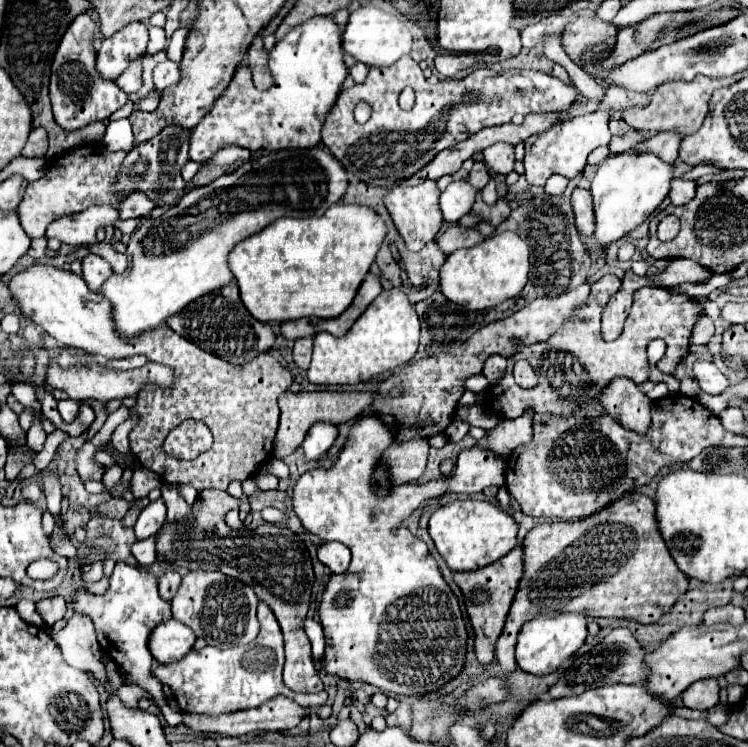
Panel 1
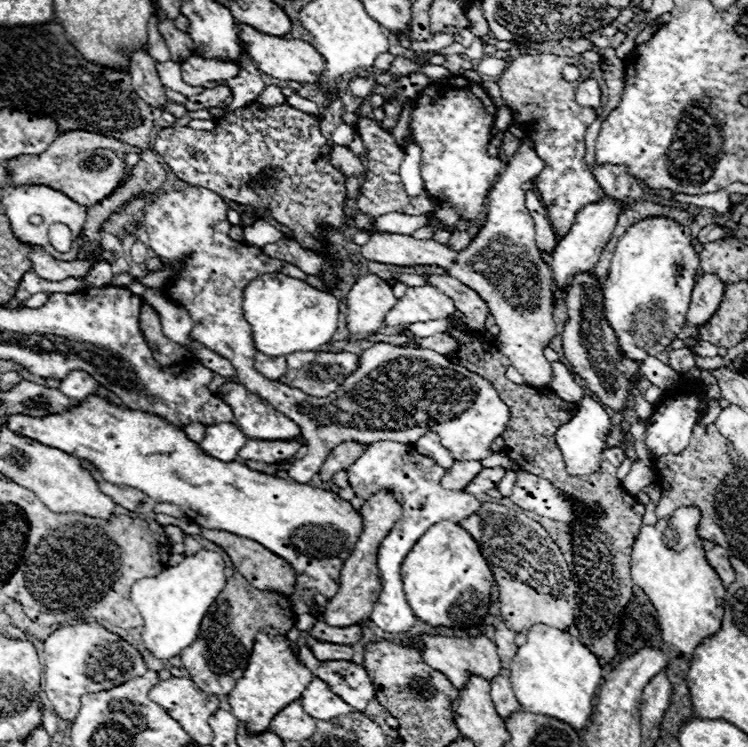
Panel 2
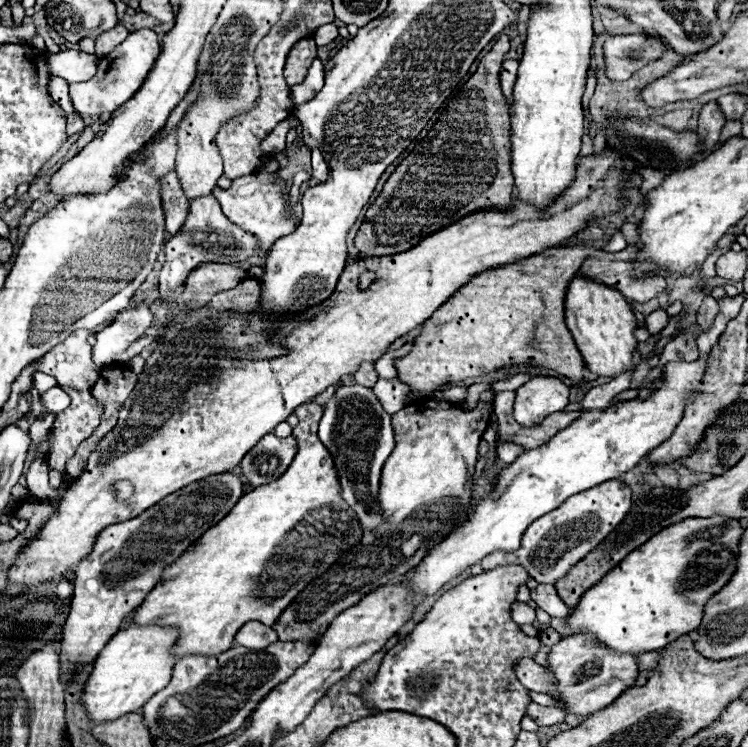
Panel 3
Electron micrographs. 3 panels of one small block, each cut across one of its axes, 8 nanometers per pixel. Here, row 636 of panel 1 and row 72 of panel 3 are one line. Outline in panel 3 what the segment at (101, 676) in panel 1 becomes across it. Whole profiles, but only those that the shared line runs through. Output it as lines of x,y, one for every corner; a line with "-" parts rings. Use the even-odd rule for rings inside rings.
66,50
48,56
48,66
54,76
64,78
68,84
86,82
96,74
98,56
80,52
80,50

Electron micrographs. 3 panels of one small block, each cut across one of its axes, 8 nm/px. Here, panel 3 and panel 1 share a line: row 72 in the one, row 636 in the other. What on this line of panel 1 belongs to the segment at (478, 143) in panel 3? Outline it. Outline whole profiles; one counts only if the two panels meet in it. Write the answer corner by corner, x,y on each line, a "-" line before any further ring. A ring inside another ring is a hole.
516,546
510,554
488,564
476,572
454,572
454,582
464,594
466,612
474,628
474,654
478,664
490,664
494,660
494,644
504,628
510,604
514,600
518,582
522,576
522,548

